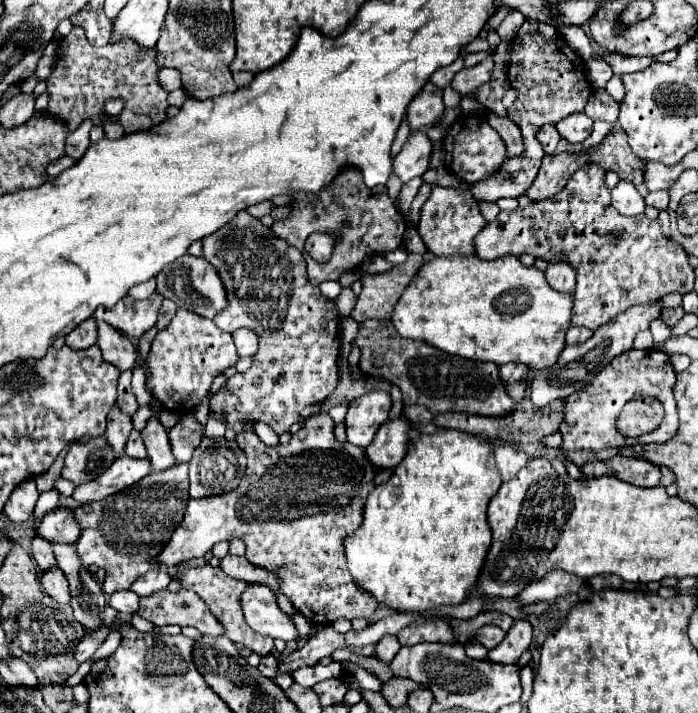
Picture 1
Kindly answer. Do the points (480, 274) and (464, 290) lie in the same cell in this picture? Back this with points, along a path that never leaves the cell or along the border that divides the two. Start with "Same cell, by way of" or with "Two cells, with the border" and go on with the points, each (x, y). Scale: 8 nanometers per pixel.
Same cell, by way of (480, 286), (464, 286)

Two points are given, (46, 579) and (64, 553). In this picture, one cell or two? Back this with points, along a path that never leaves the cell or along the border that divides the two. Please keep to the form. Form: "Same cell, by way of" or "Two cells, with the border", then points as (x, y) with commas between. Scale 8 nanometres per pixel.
Two cells, with the border (57, 565), (59, 566), (59, 568), (61, 568), (63, 574), (65, 575), (65, 578), (67, 579), (67, 582), (69, 583), (70, 603)

